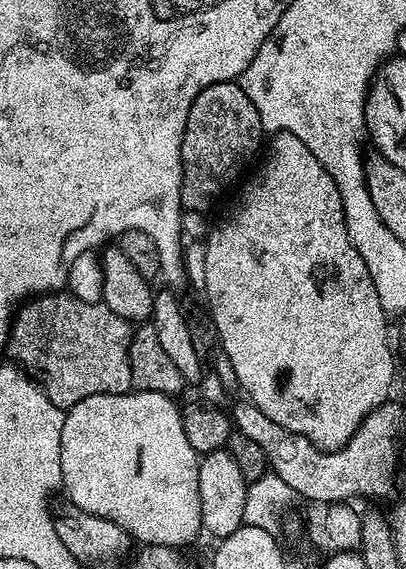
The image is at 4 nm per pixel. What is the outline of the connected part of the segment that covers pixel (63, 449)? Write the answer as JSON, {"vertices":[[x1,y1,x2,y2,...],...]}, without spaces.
{"vertices":[[161,392,127,393,123,395,96,395,78,401,67,408,62,425,62,445,60,446,60,460,62,461,62,491,68,494,67,498,78,509,86,509,86,513,94,513,103,519,114,521,127,535,140,545,166,545,167,547,187,548,187,543,196,539,196,534,201,534,202,505,198,497,198,469,201,456,186,441,186,429,182,429,181,408,175,407,173,400]]}

